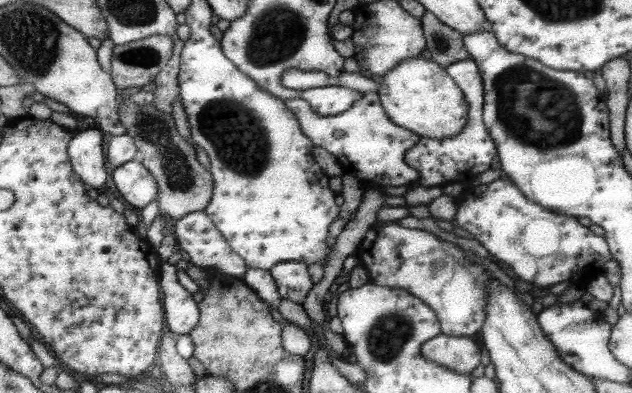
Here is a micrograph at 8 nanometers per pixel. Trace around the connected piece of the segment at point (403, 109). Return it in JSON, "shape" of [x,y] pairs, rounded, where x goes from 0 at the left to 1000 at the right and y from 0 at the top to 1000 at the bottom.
{"shape":[[[668,142],[636,153],[601,193],[598,214],[601,265],[608,265],[608,285],[627,321],[677,356],[709,356],[709,346],[725,346],[731,336],[744,270],[706,173],[687,153],[671,153]]]}

